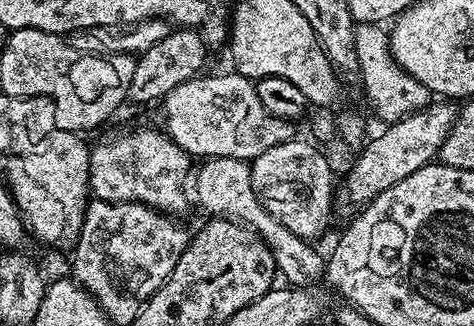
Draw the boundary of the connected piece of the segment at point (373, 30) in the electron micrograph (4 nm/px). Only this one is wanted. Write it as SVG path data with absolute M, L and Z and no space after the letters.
M361 23L356 29L356 48L358 49L358 61L360 62L359 78L364 79L364 91L376 110L376 115L384 119L385 124L396 123L413 115L433 102L432 92L426 89L414 77L410 77L394 61L390 48L390 35L381 24Z

